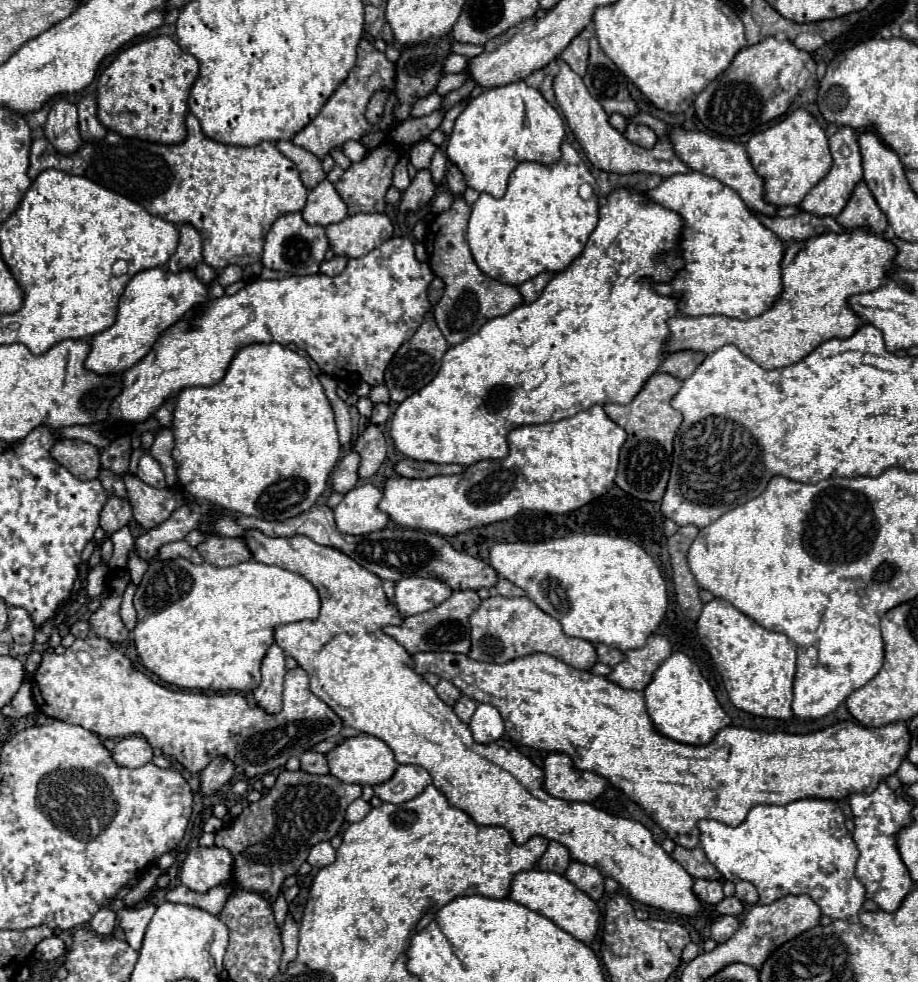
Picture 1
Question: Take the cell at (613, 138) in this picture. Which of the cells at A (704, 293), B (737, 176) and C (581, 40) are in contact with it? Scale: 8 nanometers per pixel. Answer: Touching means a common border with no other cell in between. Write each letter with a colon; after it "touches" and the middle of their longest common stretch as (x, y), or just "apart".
A: touches (676, 173)
B: touches (677, 154)
C: touches (571, 68)

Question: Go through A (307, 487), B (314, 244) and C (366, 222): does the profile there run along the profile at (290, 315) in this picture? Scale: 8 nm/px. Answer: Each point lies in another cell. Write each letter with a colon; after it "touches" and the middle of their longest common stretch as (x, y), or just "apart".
A: touches (233, 358)
B: touches (303, 275)
C: touches (372, 249)

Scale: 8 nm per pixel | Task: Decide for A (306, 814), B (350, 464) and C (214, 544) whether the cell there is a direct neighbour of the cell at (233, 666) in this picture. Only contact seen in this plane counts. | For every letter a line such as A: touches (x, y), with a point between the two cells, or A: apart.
A: apart
B: apart
C: touches (227, 566)

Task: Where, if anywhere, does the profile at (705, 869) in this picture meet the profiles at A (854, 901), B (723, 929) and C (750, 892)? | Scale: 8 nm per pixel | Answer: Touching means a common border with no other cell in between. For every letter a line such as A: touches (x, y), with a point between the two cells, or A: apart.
A: touches (710, 861)
B: apart
C: apart

